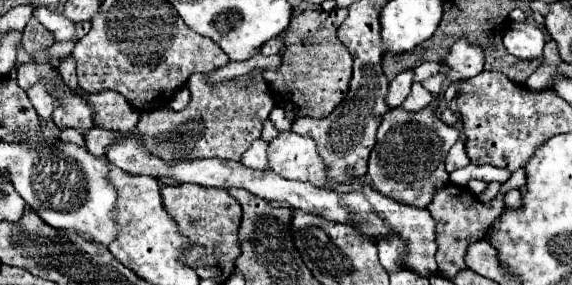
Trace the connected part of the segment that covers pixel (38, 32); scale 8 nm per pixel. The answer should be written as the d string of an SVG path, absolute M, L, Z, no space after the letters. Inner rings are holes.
M32 16L24 28L24 36L22 36L22 48L28 54L34 54L36 50L44 50L50 44L54 44L54 36Z

